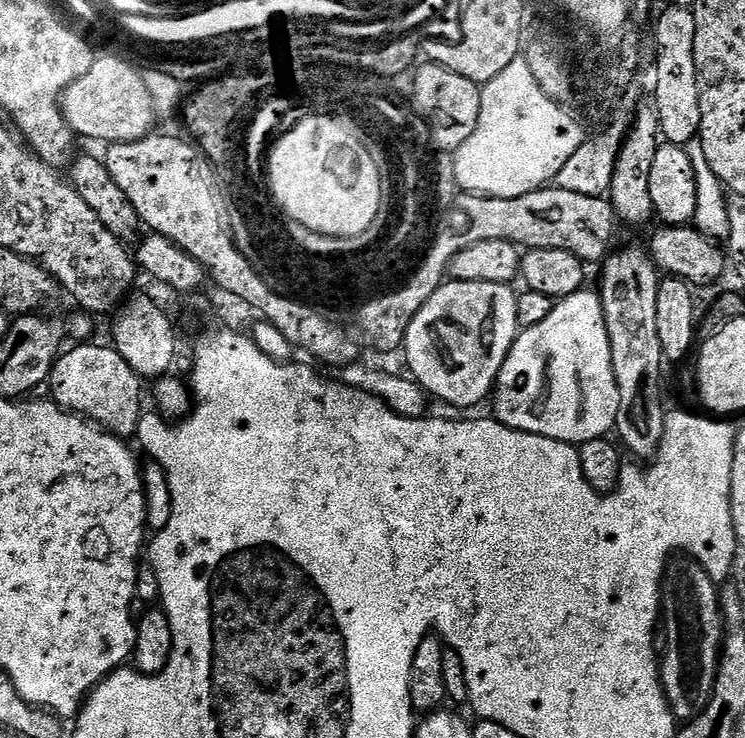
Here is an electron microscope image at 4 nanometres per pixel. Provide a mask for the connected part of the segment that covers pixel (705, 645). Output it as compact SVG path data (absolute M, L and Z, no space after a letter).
M676 558L669 563L662 581L662 620L668 623L668 657L663 657L660 679L664 682L664 693L668 695L668 705L672 707L677 721L693 720L704 711L708 699L712 696L712 687L716 681L716 668L720 665L720 650L724 646L726 621L724 611L720 609L720 593L717 581L697 560Z

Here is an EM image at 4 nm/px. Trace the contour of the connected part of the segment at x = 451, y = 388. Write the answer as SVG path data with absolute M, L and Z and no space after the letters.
M445 282L418 310L414 322L406 330L402 355L408 359L411 379L416 381L429 397L437 396L456 408L472 408L493 395L496 380L510 354L512 344L521 331L518 316L517 293L507 284L498 282Z

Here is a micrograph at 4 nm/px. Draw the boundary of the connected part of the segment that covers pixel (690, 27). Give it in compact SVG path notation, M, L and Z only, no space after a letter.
M669 6L656 24L654 43L657 48L658 84L654 91L654 107L660 115L660 131L670 144L688 145L700 135L702 102L700 101L700 76L696 72L694 42L696 38L696 13L691 7Z

